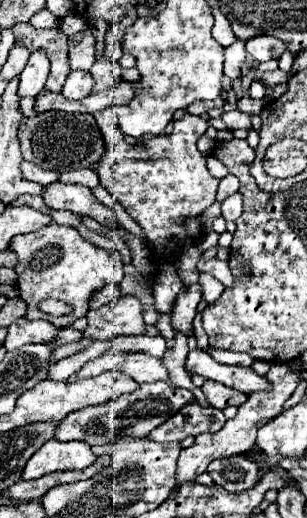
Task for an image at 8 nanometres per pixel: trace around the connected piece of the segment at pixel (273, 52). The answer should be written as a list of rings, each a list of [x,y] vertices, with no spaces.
[[[254,36],[254,40],[246,42],[246,50],[256,62],[266,62],[278,60],[286,52],[286,44],[274,36]]]

